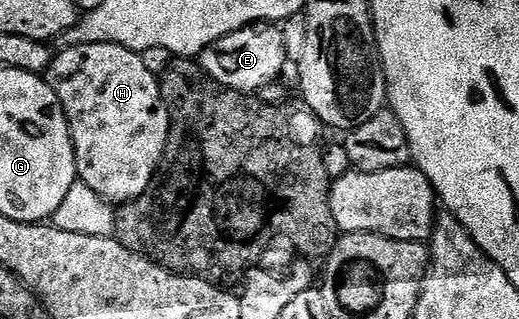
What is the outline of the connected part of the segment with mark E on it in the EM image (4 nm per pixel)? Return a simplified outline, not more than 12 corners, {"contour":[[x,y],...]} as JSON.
{"contour":[[255,22],[208,44],[202,72],[257,95],[288,66],[282,31]]}

